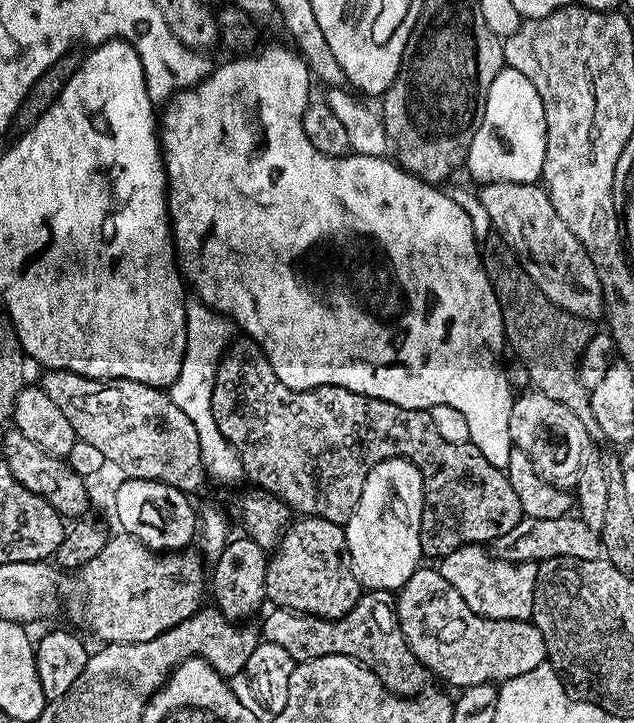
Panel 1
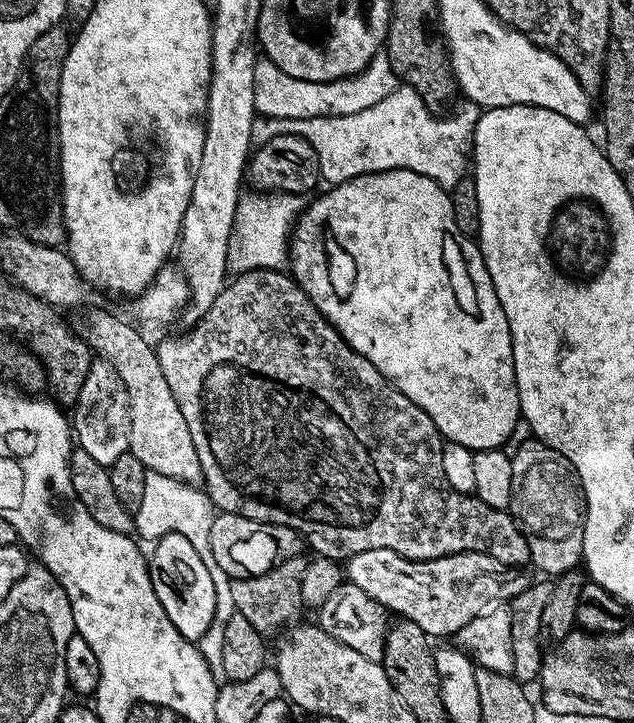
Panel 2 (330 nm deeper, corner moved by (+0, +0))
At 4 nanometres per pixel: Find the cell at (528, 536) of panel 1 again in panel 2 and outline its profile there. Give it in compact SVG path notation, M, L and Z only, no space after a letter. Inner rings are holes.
M366 550L346 561L348 584L365 592L389 613L414 622L429 638L455 637L466 622L511 601L527 588L529 577L515 576L511 567L481 552L459 552L433 560L408 560L394 550Z

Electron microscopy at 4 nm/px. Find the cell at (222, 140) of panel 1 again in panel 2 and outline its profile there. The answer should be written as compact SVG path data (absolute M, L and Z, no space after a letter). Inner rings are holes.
M390 170L389 172L371 172L353 180L329 187L325 196L309 203L296 221L290 237L290 275L299 284L301 290L312 299L312 304L328 319L328 323L340 333L343 340L355 352L362 354L394 387L414 406L426 410L440 431L441 436L450 444L466 446L474 454L485 452L491 448L503 449L504 443L512 436L516 423L521 423L520 403L518 402L518 386L514 374L514 350L510 322L506 322L506 314L502 310L502 302L498 302L498 294L494 290L494 282L490 282L490 274L486 270L486 262L480 253L479 243L473 237L463 236L454 222L451 195L437 186L430 178L410 171Z

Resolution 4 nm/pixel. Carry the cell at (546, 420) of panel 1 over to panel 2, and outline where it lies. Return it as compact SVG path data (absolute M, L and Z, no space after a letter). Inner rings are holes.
M528 438L528 441L517 452L511 453L511 457L512 503L510 512L529 534L531 567L534 566L538 571L545 572L548 578L555 578L573 571L581 563L584 554L584 520L588 516L588 506L584 502L584 487L581 486L580 479L572 471L567 458L558 454L558 450L546 446L535 438Z

